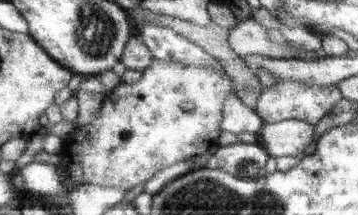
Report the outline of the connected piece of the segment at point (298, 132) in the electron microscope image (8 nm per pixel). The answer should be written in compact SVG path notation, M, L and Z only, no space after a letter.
M303 120L265 123L259 134L259 145L273 158L298 156L314 142L314 126Z

